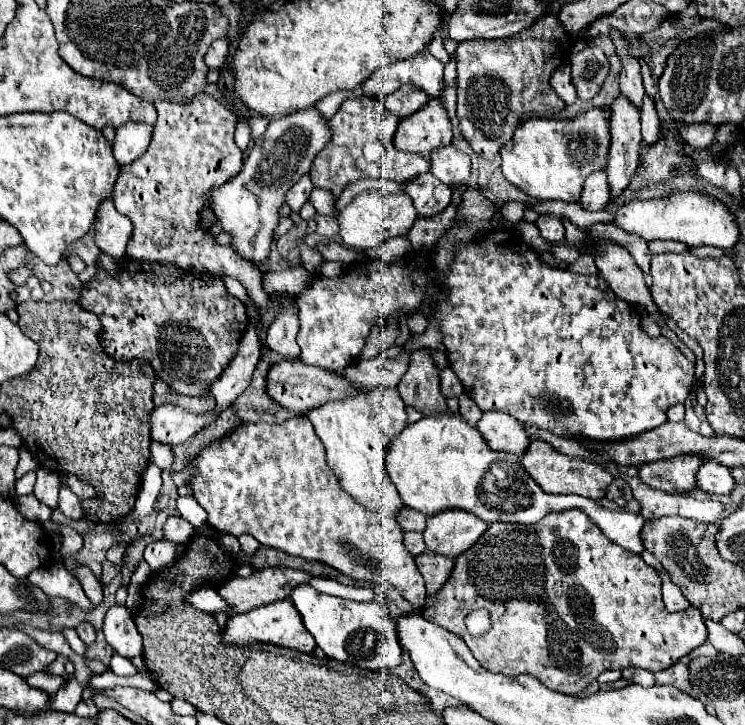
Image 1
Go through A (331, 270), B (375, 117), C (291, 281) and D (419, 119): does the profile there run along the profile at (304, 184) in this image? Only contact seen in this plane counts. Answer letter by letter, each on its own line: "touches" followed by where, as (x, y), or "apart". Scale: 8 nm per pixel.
A: apart
B: touches (311, 180)
C: apart
D: apart

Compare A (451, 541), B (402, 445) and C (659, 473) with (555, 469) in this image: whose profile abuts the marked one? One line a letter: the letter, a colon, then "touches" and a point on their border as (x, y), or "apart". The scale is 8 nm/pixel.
A: apart
B: touches (551, 493)
C: apart

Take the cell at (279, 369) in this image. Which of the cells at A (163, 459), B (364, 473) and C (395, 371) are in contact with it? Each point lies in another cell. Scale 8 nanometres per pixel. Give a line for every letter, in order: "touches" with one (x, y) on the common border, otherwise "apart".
A: apart
B: touches (329, 401)
C: touches (347, 380)

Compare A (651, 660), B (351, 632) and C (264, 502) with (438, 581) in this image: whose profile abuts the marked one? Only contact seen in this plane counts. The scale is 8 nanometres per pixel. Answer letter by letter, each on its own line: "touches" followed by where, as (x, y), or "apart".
A: touches (446, 581)
B: apart
C: touches (421, 575)

